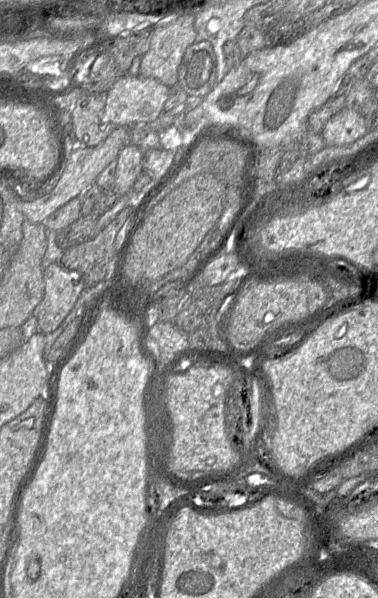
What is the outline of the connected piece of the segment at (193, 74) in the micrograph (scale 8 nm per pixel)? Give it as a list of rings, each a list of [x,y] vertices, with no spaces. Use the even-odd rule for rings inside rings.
[[[209,41],[190,45],[178,68],[178,84],[191,99],[203,99],[216,85],[217,63]]]

